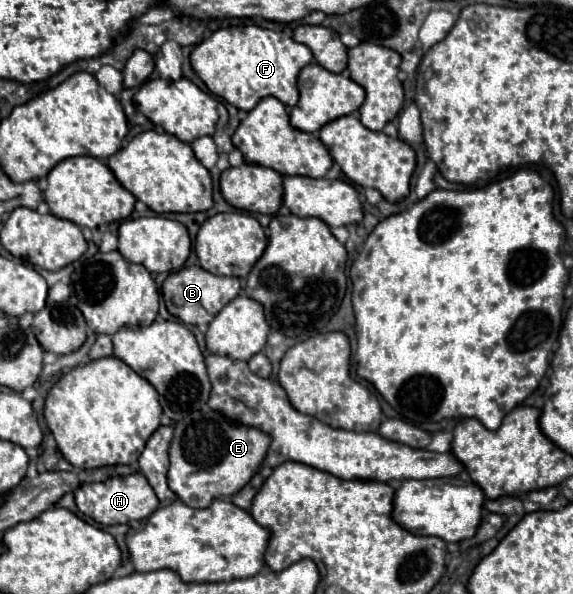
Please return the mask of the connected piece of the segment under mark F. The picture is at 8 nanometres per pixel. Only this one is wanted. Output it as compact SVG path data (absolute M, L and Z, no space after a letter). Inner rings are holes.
M261 26L215 30L191 52L191 66L207 88L231 106L247 112L265 96L275 96L285 106L293 108L299 100L297 76L309 62L313 62L313 54L305 44L295 42L283 32L273 32Z

